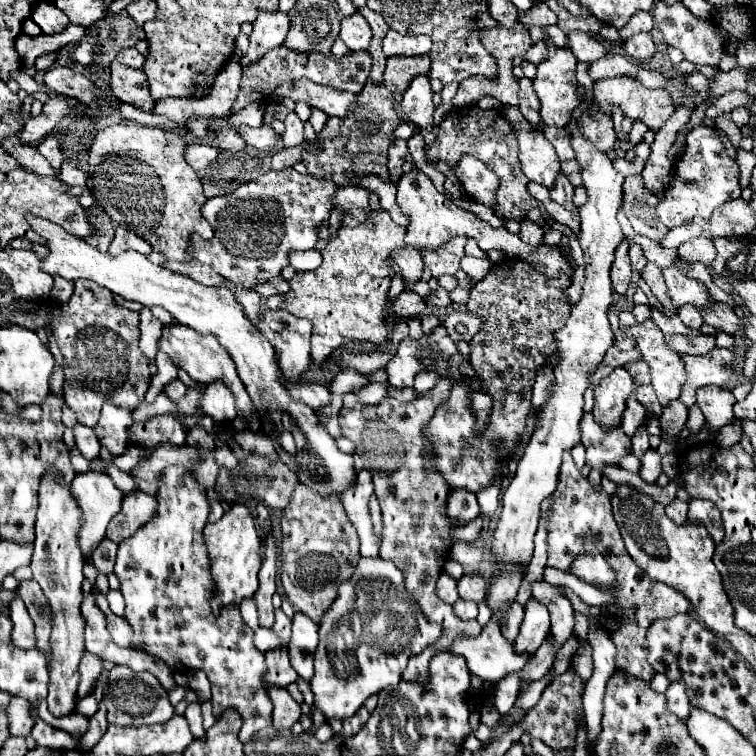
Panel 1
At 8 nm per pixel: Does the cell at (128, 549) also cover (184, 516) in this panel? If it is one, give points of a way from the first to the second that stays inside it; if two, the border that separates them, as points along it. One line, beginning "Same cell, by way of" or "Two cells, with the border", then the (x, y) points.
Same cell, by way of (160, 531)

